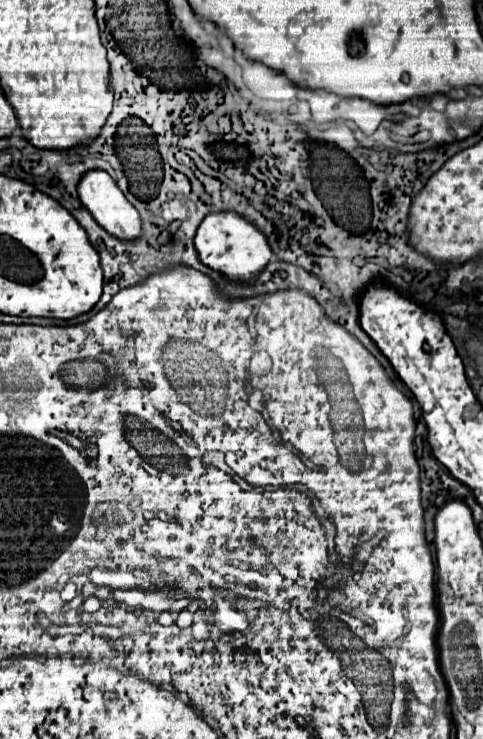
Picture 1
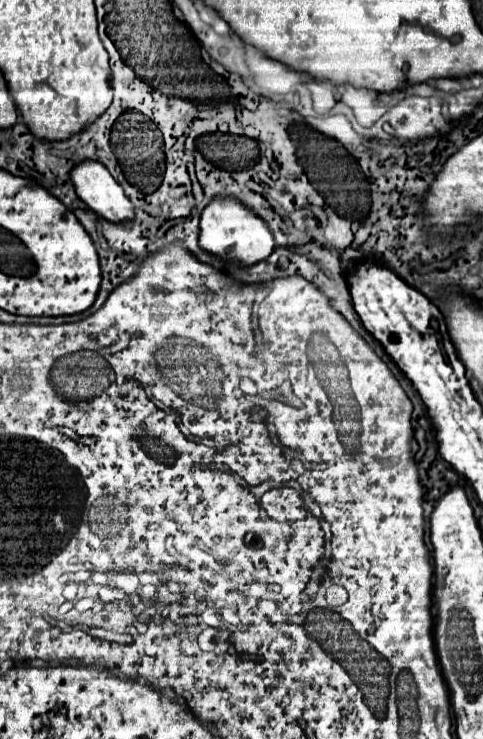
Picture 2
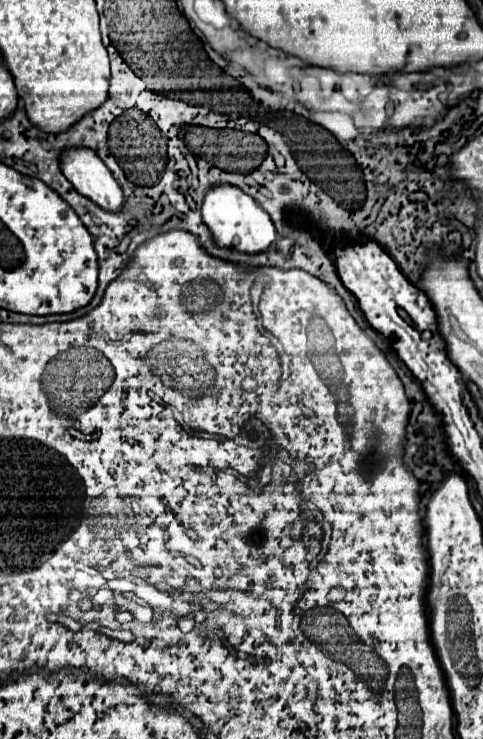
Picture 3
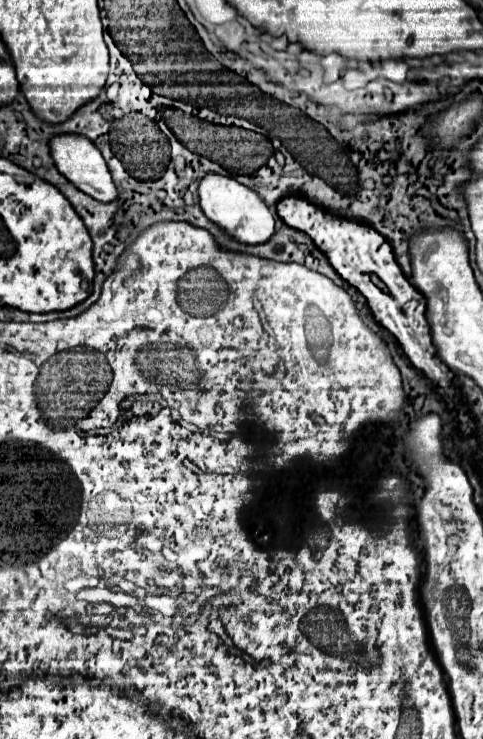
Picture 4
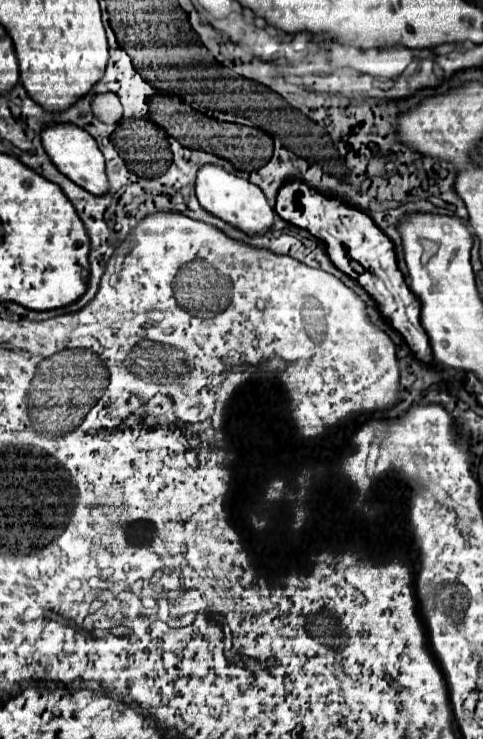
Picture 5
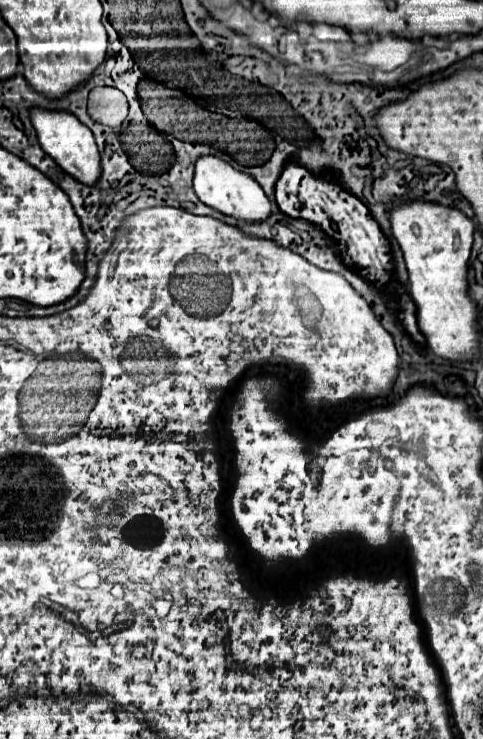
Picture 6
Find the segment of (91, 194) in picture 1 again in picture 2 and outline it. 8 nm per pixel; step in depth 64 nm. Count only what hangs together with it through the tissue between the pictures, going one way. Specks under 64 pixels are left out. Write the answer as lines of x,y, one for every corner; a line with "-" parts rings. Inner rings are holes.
82,160
70,170
70,178
78,198
98,212
98,216
110,222
132,220
132,204
104,164

